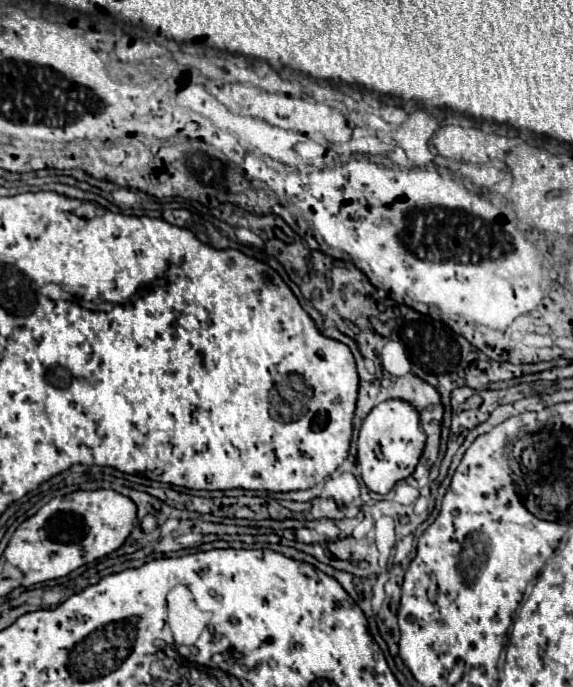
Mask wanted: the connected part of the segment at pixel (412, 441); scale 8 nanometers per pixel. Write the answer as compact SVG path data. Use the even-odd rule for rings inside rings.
M391 398L377 404L365 418L357 442L357 464L367 488L377 494L387 494L399 480L411 476L423 454L425 440L427 436L421 430L419 414L413 408L413 404L399 398Z

